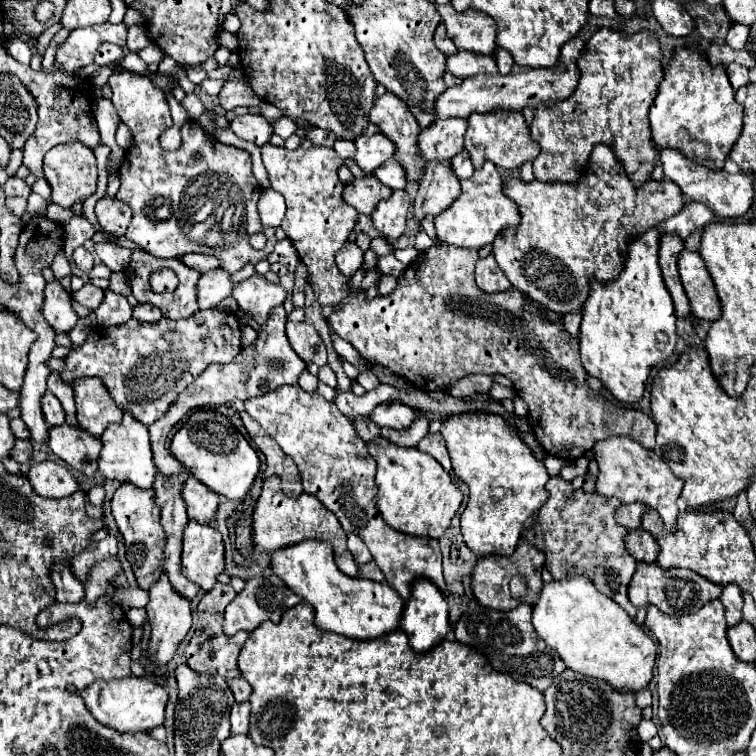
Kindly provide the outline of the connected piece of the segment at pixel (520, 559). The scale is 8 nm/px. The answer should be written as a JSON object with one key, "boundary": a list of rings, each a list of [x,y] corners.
{"boundary":[[[520,540],[512,556],[484,556],[478,560],[474,568],[474,578],[472,578],[472,592],[474,598],[492,610],[502,610],[508,612],[520,604],[530,604],[534,606],[540,588],[544,586],[542,582],[542,568],[544,568],[544,552],[534,548],[530,542]]]}

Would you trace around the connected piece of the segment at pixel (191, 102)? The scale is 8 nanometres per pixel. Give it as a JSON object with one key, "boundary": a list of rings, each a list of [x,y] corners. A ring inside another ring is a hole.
{"boundary":[[[196,94],[186,96],[180,104],[182,104],[182,108],[188,112],[190,120],[198,120],[198,118],[202,116],[202,112],[204,112],[204,106],[202,106],[202,102],[200,102],[200,98],[198,98]]]}

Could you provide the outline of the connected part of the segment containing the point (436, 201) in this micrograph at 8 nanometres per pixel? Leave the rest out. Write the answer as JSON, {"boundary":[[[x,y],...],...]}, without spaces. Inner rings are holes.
{"boundary":[[[428,162],[426,174],[420,180],[420,188],[414,200],[414,216],[418,224],[424,220],[424,216],[432,214],[438,216],[460,196],[460,182],[452,174],[452,168],[448,162]]]}

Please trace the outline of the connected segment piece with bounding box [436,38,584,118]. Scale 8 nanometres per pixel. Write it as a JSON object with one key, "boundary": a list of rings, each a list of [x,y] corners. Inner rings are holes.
{"boundary":[[[578,38],[568,40],[562,46],[560,62],[556,68],[534,68],[520,74],[476,74],[466,78],[460,86],[448,88],[442,96],[436,100],[436,116],[438,118],[468,118],[470,114],[486,114],[492,110],[514,110],[520,112],[526,106],[536,108],[538,104],[552,104],[552,100],[566,100],[578,84],[580,70],[576,66],[578,56],[584,48],[578,48]]]}

